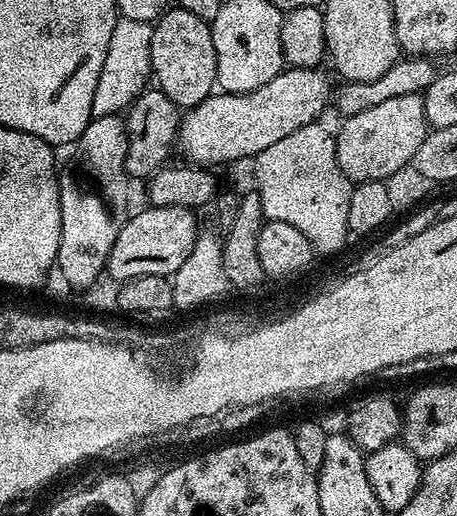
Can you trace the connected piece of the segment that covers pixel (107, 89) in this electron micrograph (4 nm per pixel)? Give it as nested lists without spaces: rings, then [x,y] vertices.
[[[118,19],[117,25],[111,30],[111,46],[107,46],[107,58],[103,58],[99,86],[95,86],[94,117],[115,116],[124,113],[129,105],[146,91],[153,74],[151,66],[152,33],[153,24],[150,22]]]

